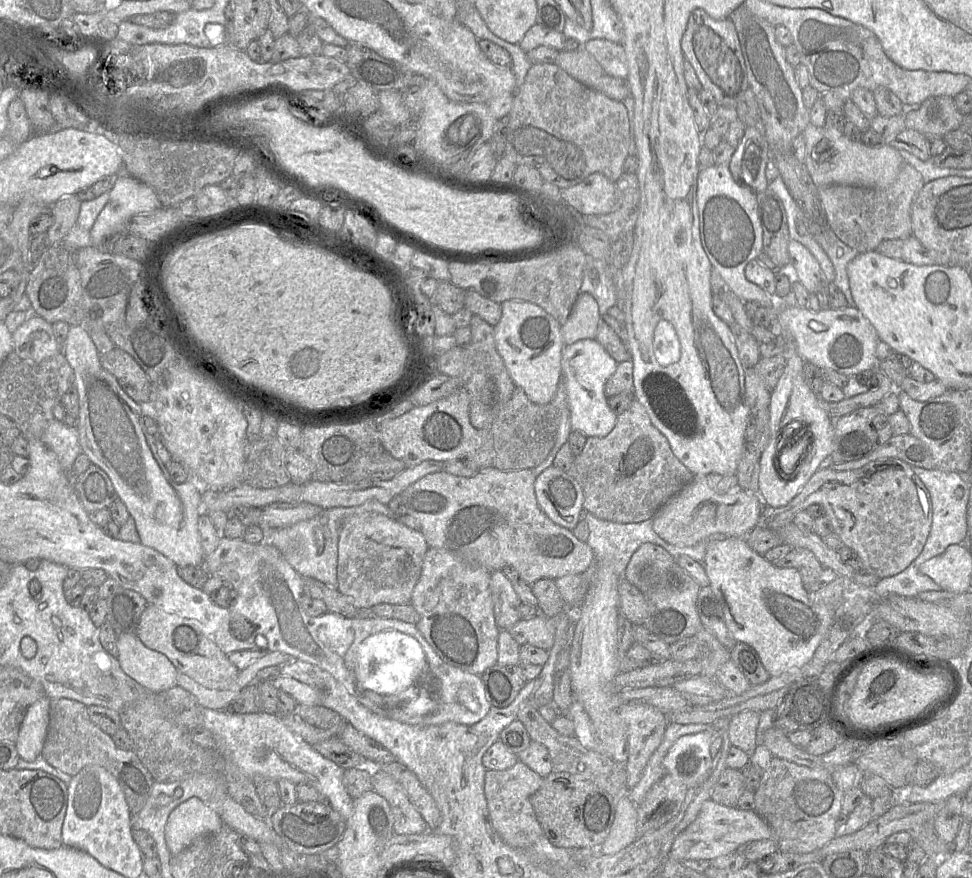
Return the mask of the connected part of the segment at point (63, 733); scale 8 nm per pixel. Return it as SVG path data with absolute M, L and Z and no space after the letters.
M67 698L50 699L48 732L41 755L49 765L70 776L87 766L105 768L122 788L131 815L143 809L154 783L152 775L133 750L119 749L111 736L90 721L87 706Z

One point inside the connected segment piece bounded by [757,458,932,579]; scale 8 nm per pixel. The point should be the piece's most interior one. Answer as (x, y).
(882, 511)

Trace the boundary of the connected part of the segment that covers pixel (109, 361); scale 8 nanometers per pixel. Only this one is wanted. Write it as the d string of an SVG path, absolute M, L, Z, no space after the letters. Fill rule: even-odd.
M115 347L99 354L101 366L112 374L124 392L135 402L145 403L151 397L151 383L139 364L123 350Z

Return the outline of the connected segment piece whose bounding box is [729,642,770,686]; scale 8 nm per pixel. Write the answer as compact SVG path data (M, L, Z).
M737 642L729 653L730 661L743 673L752 686L763 684L770 678L758 653L751 645Z

